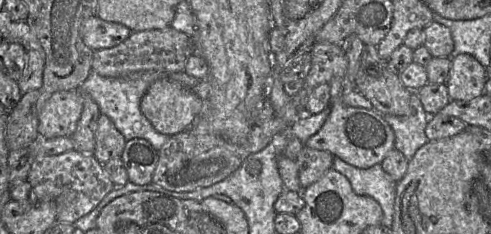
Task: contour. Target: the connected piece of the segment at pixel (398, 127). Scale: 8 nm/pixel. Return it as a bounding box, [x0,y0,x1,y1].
[383,93,431,161]

